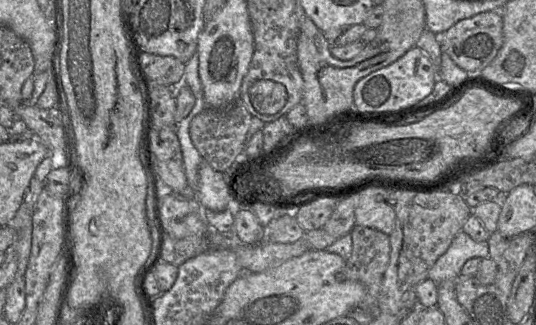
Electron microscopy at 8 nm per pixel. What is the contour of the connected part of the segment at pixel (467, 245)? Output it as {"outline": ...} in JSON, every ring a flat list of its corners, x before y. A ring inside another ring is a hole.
{"outline":[[461,230,456,234,447,251,431,267,428,278,437,285,444,281,455,281,467,260,487,257,489,257,487,241,476,242]]}

